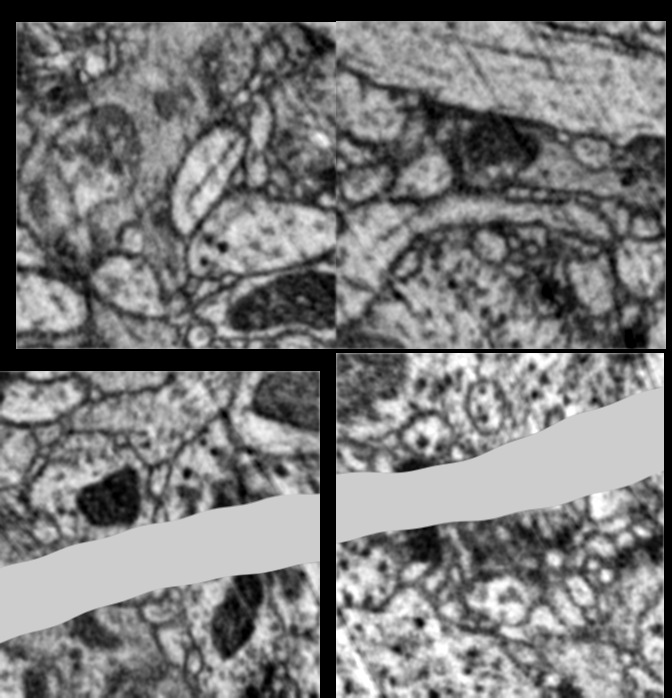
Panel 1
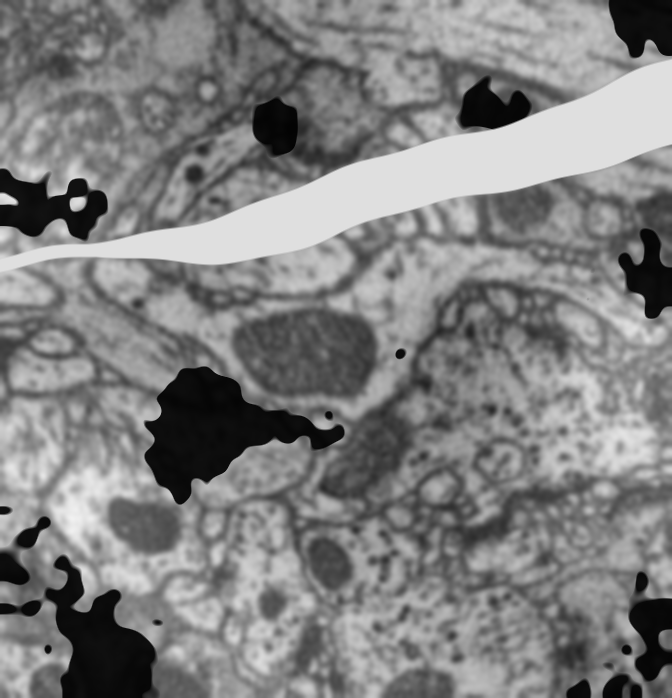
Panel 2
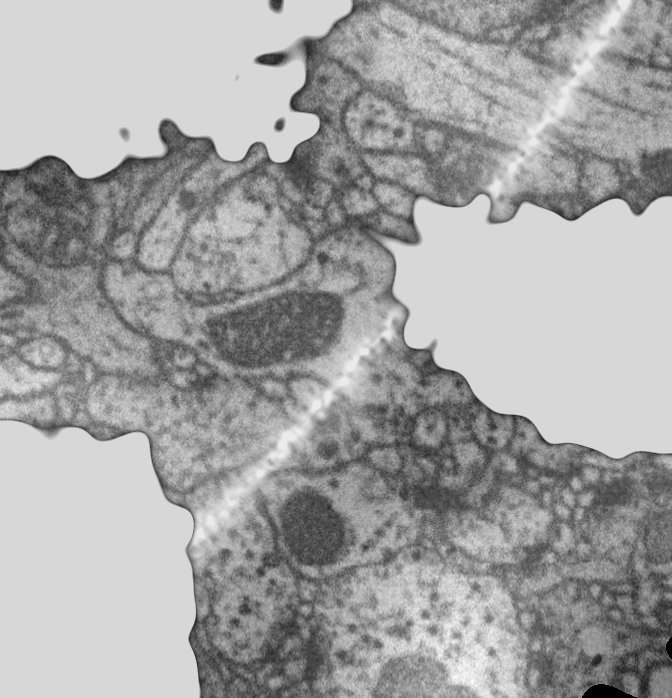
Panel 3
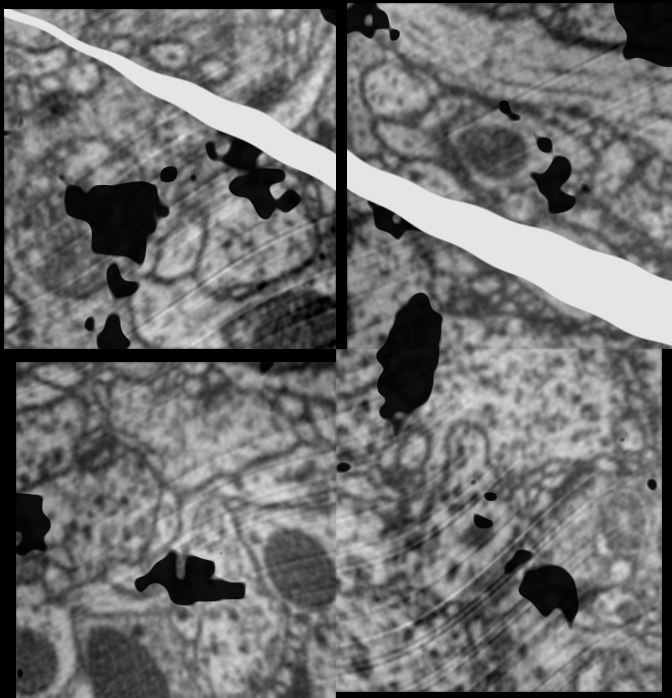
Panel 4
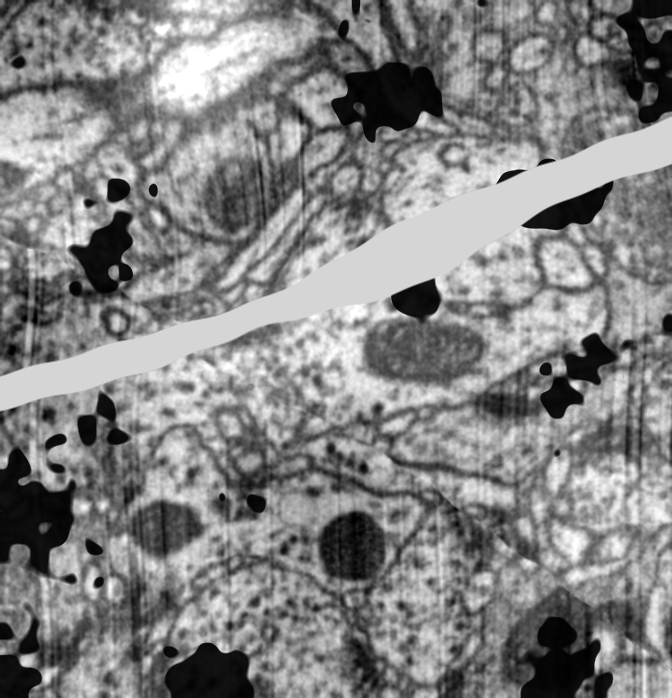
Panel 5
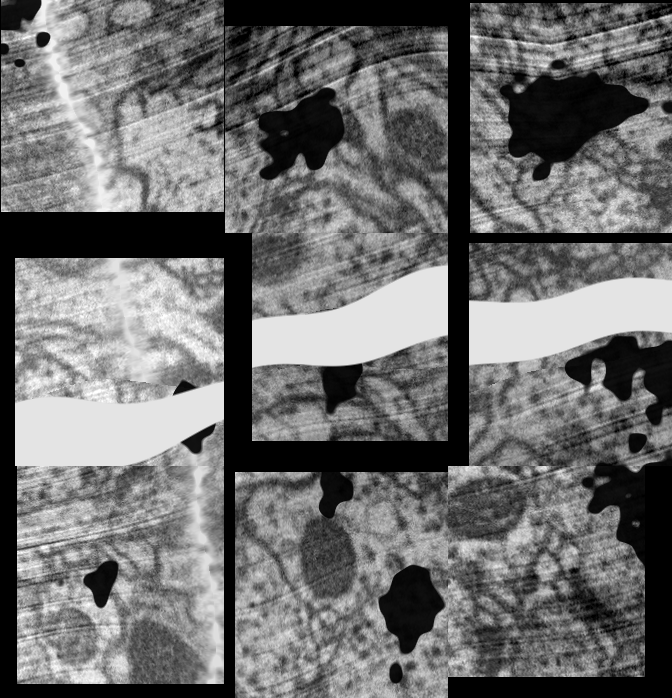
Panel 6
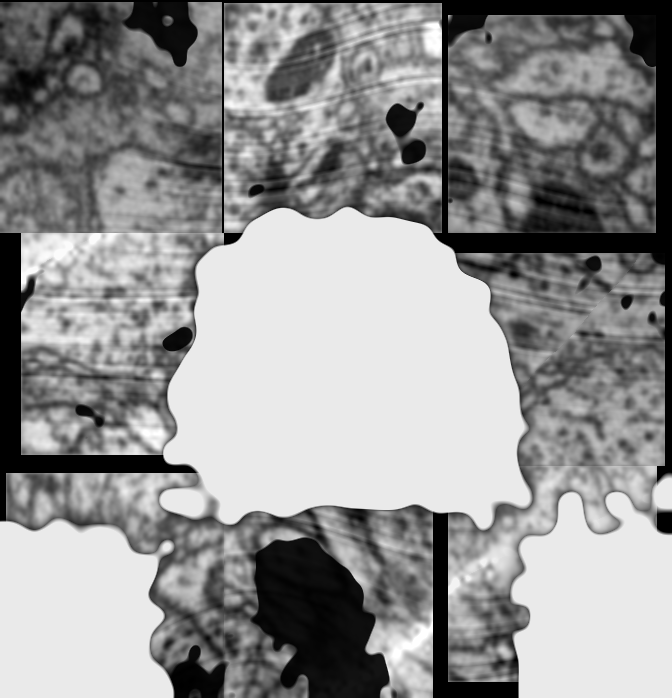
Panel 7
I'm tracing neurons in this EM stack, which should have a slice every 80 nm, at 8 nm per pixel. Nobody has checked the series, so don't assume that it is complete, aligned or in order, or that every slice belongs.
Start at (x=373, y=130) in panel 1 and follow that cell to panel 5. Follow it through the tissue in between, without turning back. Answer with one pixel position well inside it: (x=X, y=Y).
(x=325, y=99)

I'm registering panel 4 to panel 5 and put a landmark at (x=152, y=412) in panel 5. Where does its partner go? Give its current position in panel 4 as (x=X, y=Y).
(x=492, y=410)

